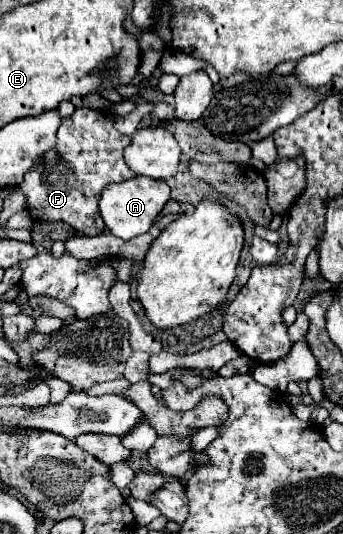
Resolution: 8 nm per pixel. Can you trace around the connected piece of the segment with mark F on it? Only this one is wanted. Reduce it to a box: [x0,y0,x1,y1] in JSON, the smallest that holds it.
[20,107,134,235]

